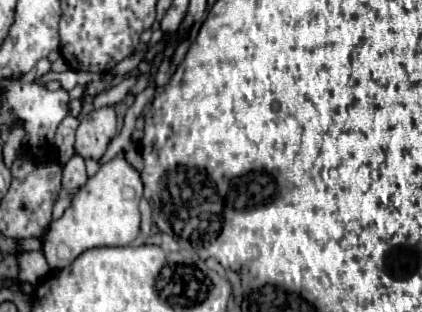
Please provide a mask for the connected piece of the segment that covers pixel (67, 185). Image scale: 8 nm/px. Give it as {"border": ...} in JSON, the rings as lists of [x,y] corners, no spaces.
{"border":[[[74,154],[66,166],[64,166],[64,172],[62,172],[62,192],[54,204],[54,212],[52,212],[52,220],[58,220],[64,210],[70,206],[70,198],[78,192],[80,186],[86,184],[86,168],[84,168],[84,158]]]}

